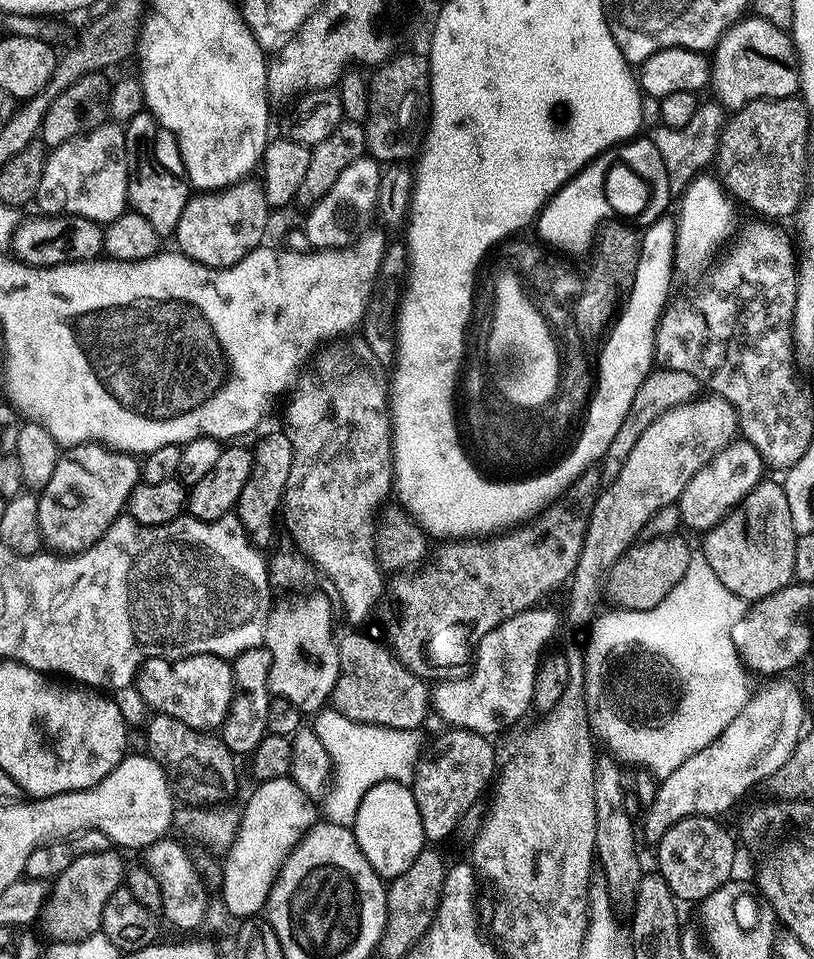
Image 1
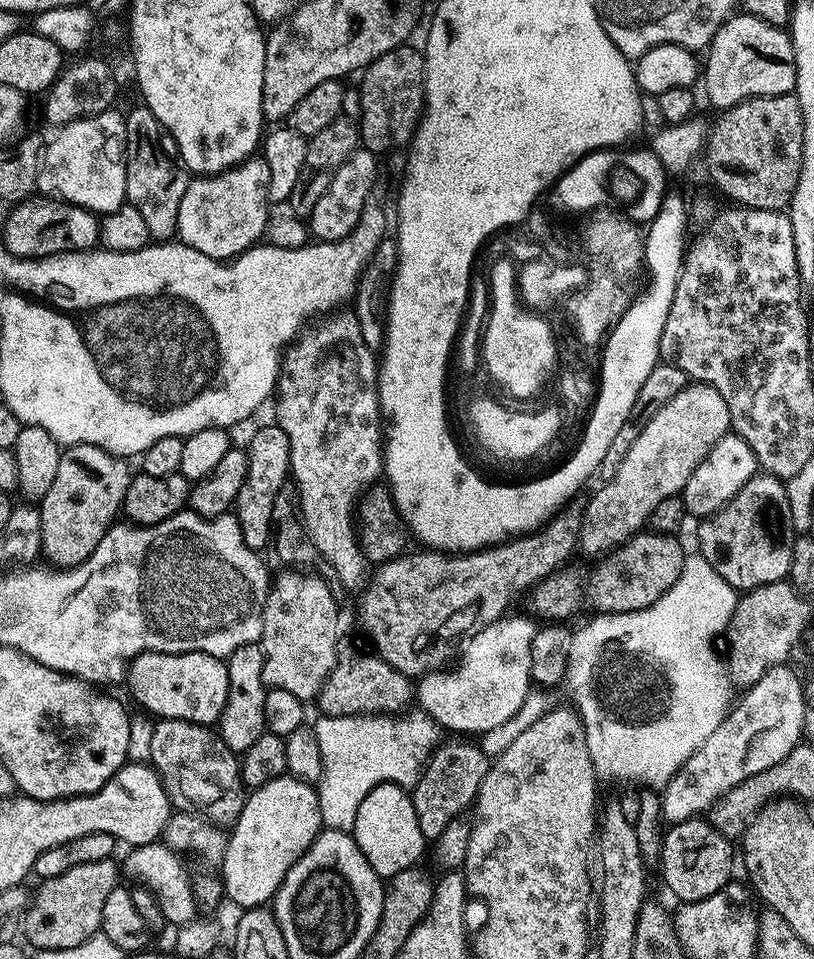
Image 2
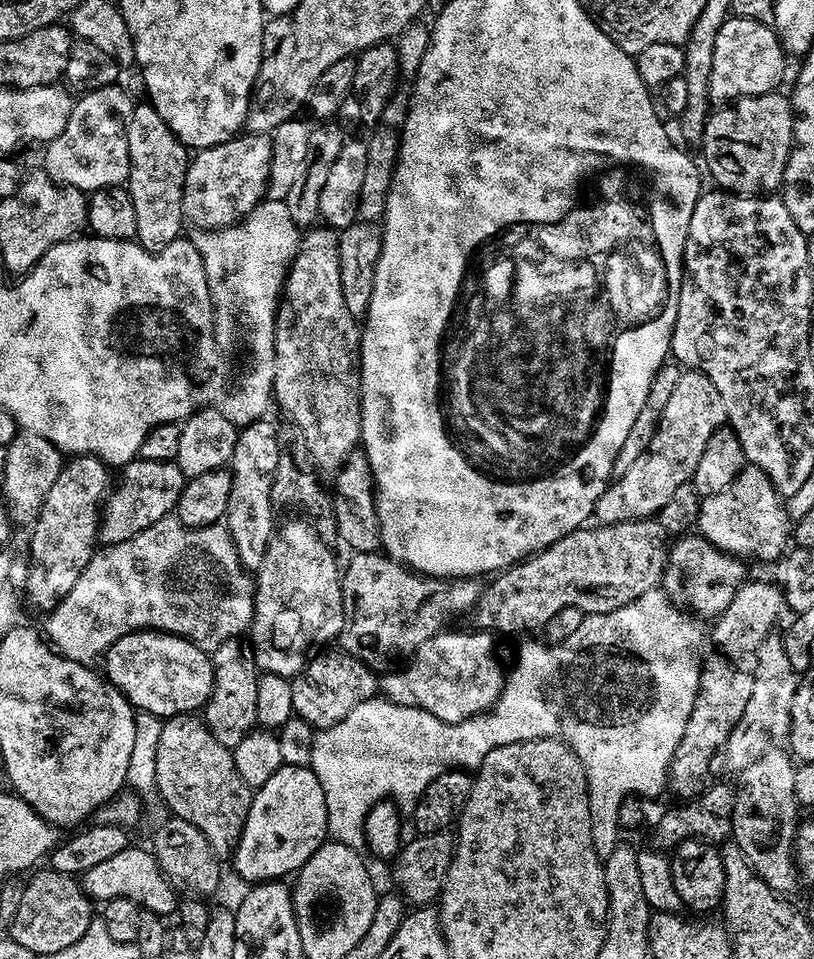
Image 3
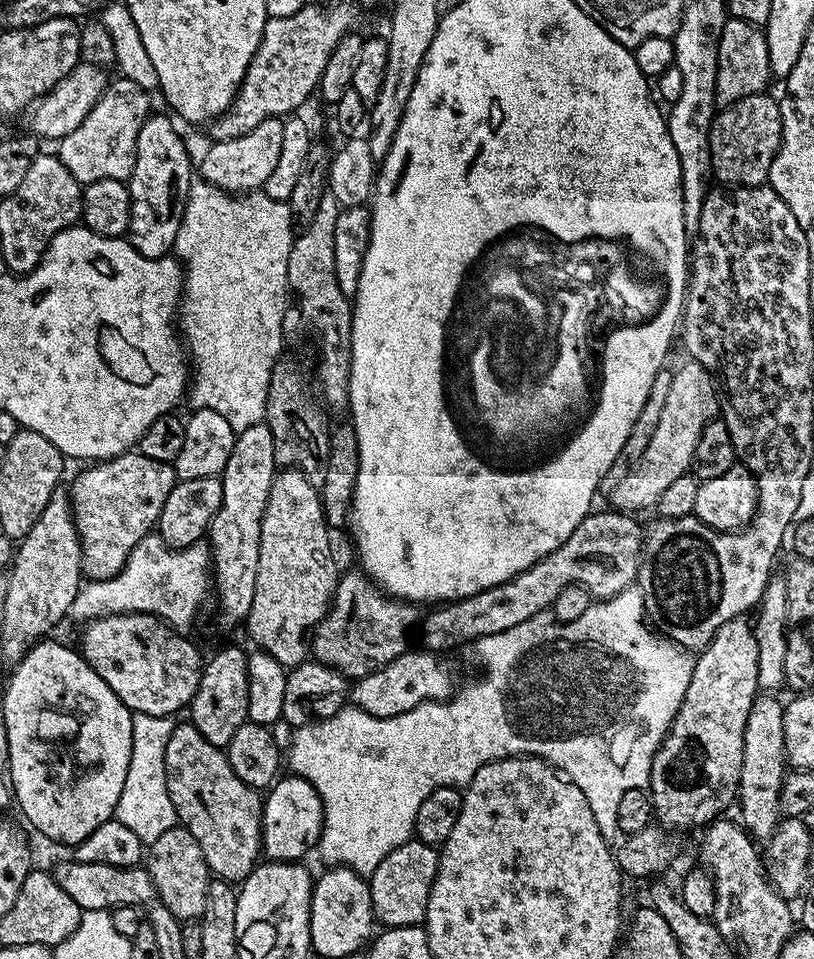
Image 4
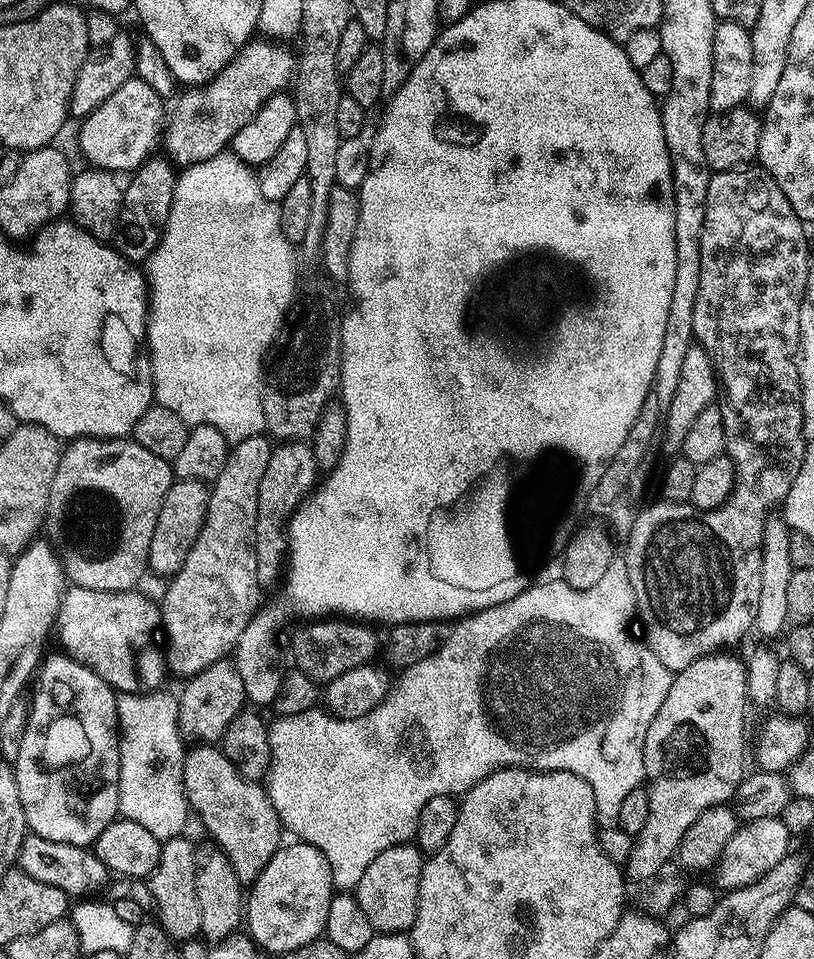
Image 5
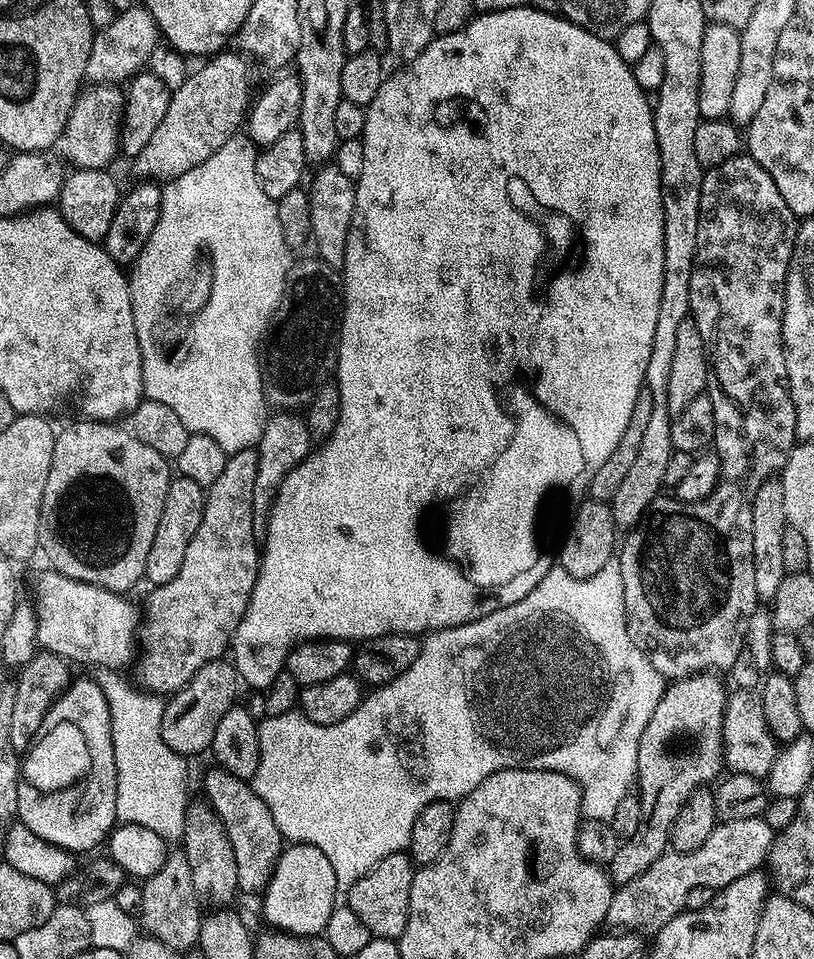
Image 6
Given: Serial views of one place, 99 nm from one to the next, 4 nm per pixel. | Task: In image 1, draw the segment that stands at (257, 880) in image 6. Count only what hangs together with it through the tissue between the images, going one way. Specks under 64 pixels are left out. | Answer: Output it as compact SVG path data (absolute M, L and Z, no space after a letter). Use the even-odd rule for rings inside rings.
M163 714L153 715L147 721L147 732L147 755L164 767L165 774L171 779L173 793L179 799L181 796L184 804L216 806L227 801L224 799L236 788L237 761L219 735L198 732L186 726L186 722Z

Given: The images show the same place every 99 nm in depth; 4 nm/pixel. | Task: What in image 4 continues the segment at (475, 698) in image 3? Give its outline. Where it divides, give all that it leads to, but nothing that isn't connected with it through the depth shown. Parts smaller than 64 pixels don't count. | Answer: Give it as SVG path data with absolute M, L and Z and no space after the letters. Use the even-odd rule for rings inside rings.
M406 651L384 668L374 670L374 674L366 674L355 681L350 688L351 703L371 716L397 716L414 710L414 706L426 700L440 702L453 695L457 684L451 666L444 661L447 659L435 652L419 651Z

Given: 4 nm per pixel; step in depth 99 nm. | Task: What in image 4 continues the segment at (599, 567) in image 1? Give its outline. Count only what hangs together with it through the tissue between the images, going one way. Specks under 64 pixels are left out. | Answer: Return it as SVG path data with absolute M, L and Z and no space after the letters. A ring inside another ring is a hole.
M687 362L680 369L672 372L670 391L666 397L666 407L658 418L658 426L654 426L654 438L650 438L650 446L642 453L642 458L626 474L618 486L610 494L611 507L618 512L641 514L655 509L658 498L678 478L692 472L692 463L698 450L698 438L702 438L702 430L710 421L717 419L722 408L722 400L716 397L718 384L713 373L707 372L701 364Z

